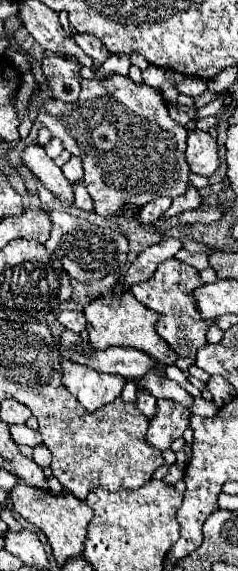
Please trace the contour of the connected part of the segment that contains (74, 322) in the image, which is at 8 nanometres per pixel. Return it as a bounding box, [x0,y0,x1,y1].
[57,309,85,333]

